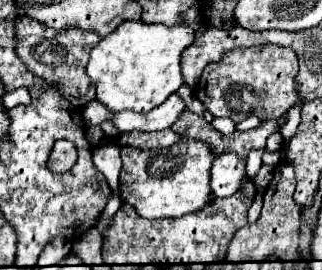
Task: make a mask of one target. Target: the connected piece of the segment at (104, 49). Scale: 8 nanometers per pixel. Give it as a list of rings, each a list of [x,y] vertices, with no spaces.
[[[126,20],[104,36],[90,52],[88,76],[96,86],[96,98],[112,112],[148,112],[182,86],[180,54],[194,40],[194,28],[158,26]]]

